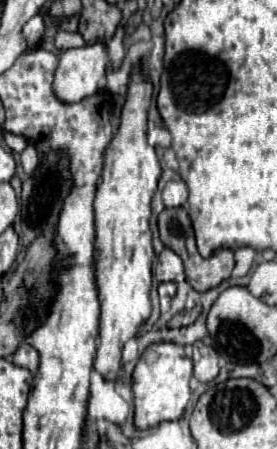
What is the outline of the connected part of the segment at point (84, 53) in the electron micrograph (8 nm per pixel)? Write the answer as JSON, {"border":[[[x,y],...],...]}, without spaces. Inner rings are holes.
{"border":[[[103,44],[65,50],[55,70],[53,92],[65,104],[75,104],[95,94],[105,84],[107,50]]]}

